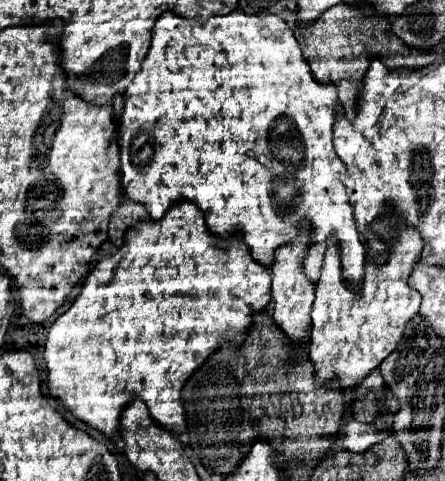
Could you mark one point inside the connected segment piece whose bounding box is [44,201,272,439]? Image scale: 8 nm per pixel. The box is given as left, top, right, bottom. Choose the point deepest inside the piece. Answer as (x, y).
(148, 317)

